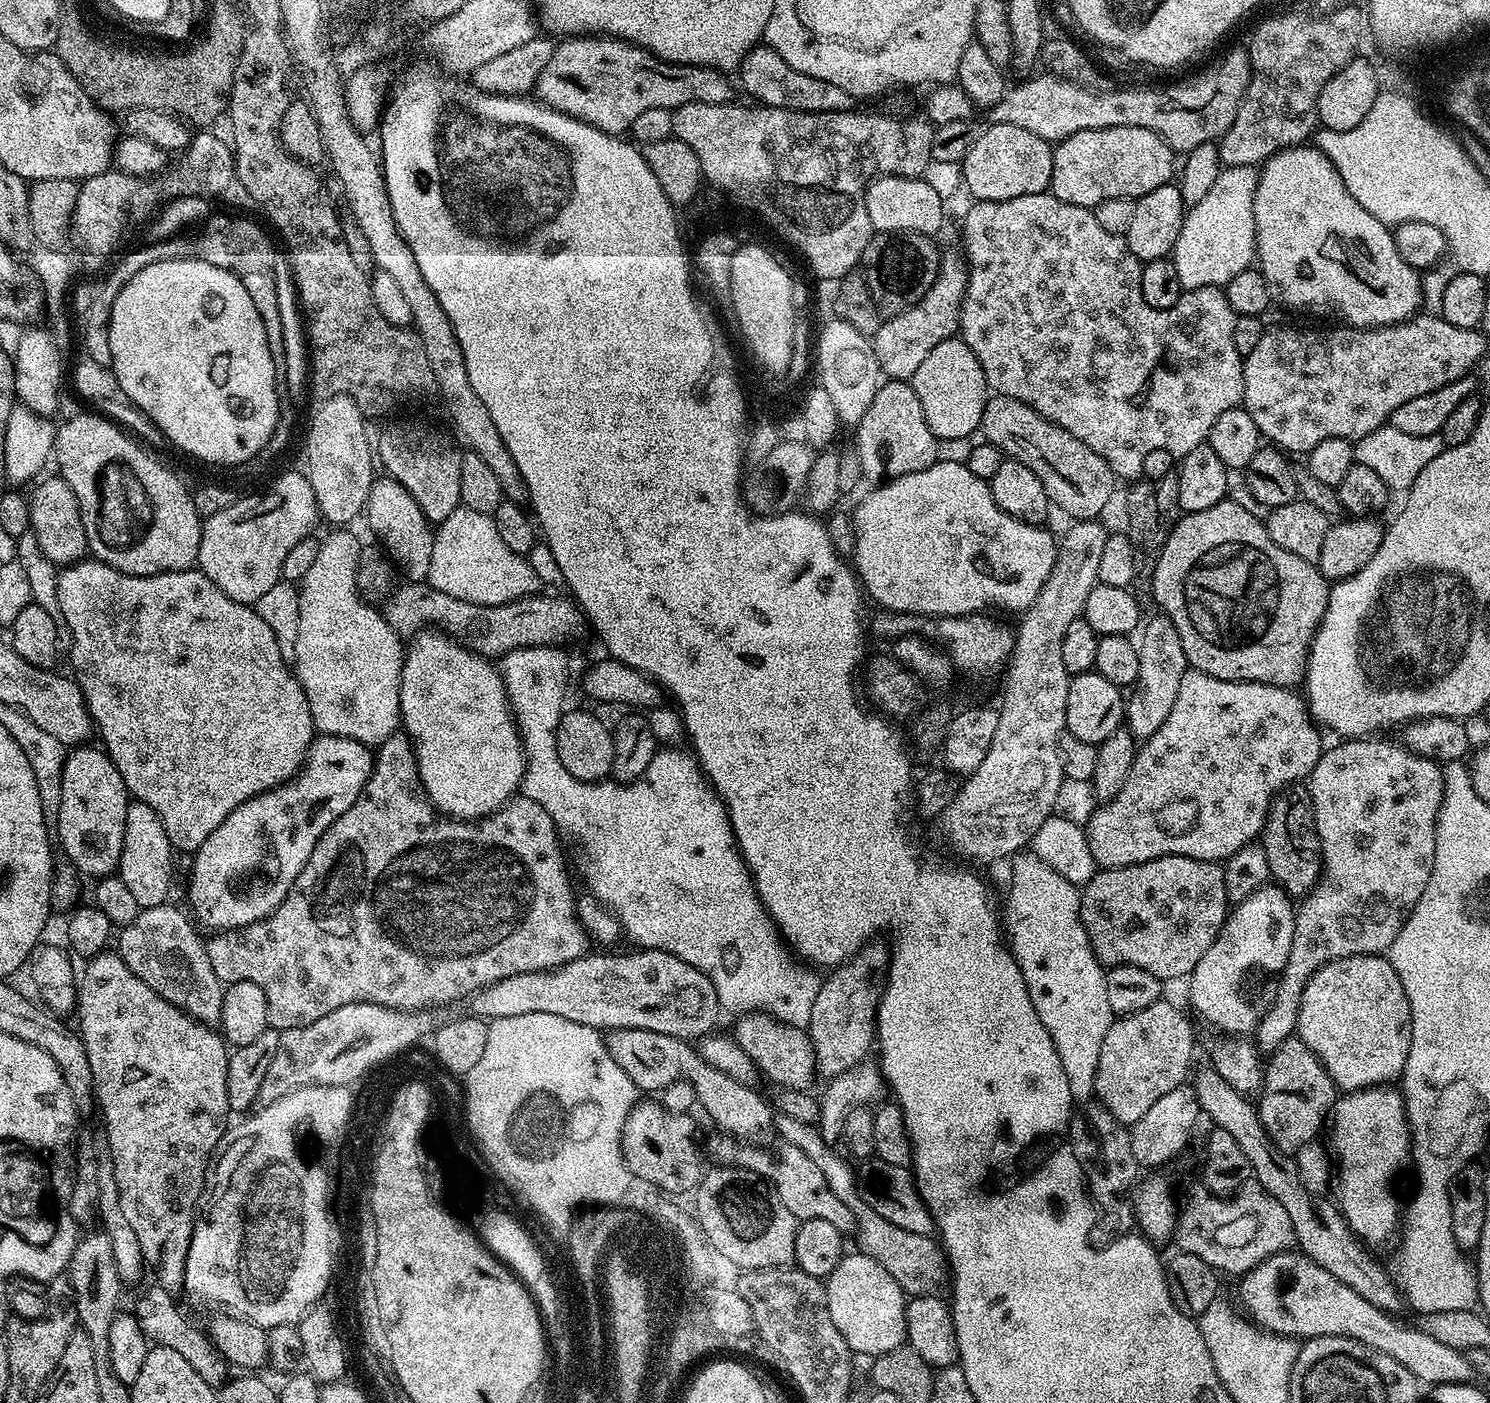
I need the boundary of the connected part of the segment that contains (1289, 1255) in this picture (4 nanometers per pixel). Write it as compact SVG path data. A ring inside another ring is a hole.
M1282 1250L1258 1266L1243 1273L1240 1280L1240 1304L1260 1328L1280 1338L1348 1336L1370 1346L1406 1366L1421 1385L1466 1384L1474 1373L1467 1355L1450 1346L1442 1346L1416 1326L1407 1328L1399 1319L1372 1306L1300 1250Z

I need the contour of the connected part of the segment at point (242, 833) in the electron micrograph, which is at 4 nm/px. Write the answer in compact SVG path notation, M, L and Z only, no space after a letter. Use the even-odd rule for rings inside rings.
M317 735L308 747L308 752L296 776L284 785L255 796L236 807L223 820L223 825L202 842L192 860L192 877L188 880L188 904L195 923L201 929L213 928L219 934L225 930L243 930L247 924L264 922L272 911L284 901L293 880L296 880L313 853L318 838L358 798L362 786L372 773L374 752L360 740L345 736Z

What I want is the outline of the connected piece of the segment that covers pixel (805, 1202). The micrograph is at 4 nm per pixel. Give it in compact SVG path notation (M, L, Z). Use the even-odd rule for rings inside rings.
M728 1134L721 1135L720 1138L721 1140L716 1144L716 1156L720 1159L717 1161L724 1166L749 1168L750 1171L763 1176L770 1182L782 1206L786 1206L786 1210L790 1210L790 1214L794 1214L797 1221L822 1218L826 1222L834 1222L834 1226L838 1226L841 1230L847 1229L850 1216L843 1202L834 1194L834 1190L830 1190L830 1186L826 1186L826 1178L822 1178L822 1170L818 1170L818 1166L814 1166L814 1162L810 1162L810 1158L802 1154L802 1150L789 1147L786 1156L780 1160L782 1166L779 1168L775 1158L766 1149L741 1146Z

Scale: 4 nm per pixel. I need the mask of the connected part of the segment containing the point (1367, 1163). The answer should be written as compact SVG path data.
M1373 1086L1371 1088L1362 1088L1359 1092L1349 1092L1341 1095L1335 1101L1334 1107L1330 1112L1330 1128L1332 1124L1332 1144L1336 1147L1336 1156L1340 1159L1340 1207L1339 1211L1342 1213L1345 1223L1351 1228L1357 1237L1365 1245L1369 1244L1384 1244L1392 1235L1397 1235L1398 1225L1402 1220L1402 1208L1396 1205L1396 1196L1392 1193L1392 1188L1388 1183L1396 1176L1396 1171L1404 1164L1404 1159L1407 1161L1410 1156L1410 1123L1407 1112L1405 1111L1404 1098L1399 1091L1395 1092L1395 1087L1392 1086Z

